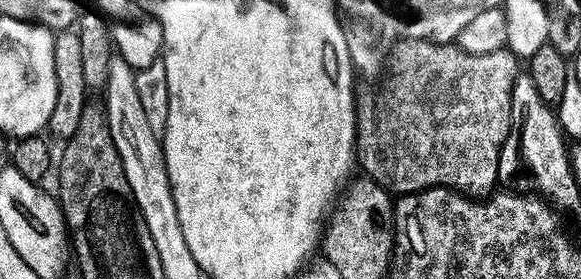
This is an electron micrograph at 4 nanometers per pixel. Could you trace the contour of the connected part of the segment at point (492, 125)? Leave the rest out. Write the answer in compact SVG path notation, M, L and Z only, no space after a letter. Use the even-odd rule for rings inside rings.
M402 37L394 45L387 55L387 73L380 83L381 91L377 94L374 102L365 102L356 107L356 133L355 162L361 166L366 175L378 182L390 195L400 196L402 194L414 194L420 190L430 190L433 186L446 186L448 190L458 191L466 196L485 196L490 193L491 187L497 182L497 160L502 143L509 135L509 127L513 124L513 113L511 112L511 92L513 84L519 73L519 59L516 54L504 48L487 55L476 55L465 52L456 44L447 42L432 42L426 38Z

